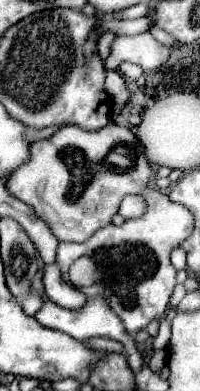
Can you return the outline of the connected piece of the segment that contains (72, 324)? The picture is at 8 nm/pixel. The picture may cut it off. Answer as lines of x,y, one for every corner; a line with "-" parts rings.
99,295
95,297
89,297
87,303
81,307
81,309
63,309
59,305
53,305
53,301
45,301
43,307
35,313
35,319
43,325
43,327
59,327
59,331
71,335
73,339
81,341
81,343
87,343
89,339
93,337
107,337
107,339
115,339
119,343
125,345
127,349
127,363
133,371
139,371
141,365
143,365
143,355
137,351
137,345
133,341
133,337
125,331
125,327
121,325
121,319
117,319
117,315
111,311
109,303
105,299
101,299

